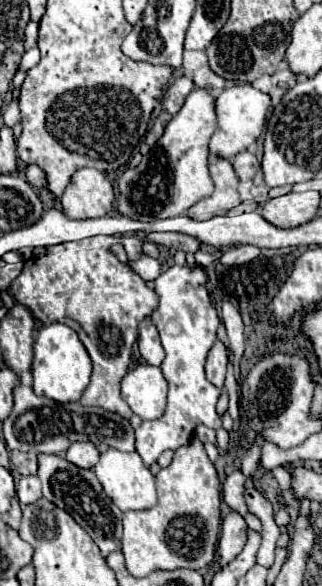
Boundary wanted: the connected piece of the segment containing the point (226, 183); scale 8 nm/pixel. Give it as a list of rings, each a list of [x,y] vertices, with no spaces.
[[[211,156],[209,172],[211,172],[211,178],[215,182],[215,190],[213,190],[211,196],[199,200],[197,204],[193,204],[187,210],[189,218],[209,220],[213,216],[227,214],[227,210],[231,210],[231,208],[235,208],[235,206],[241,204],[239,192],[237,192],[239,178],[237,178],[231,162],[227,158]]]

